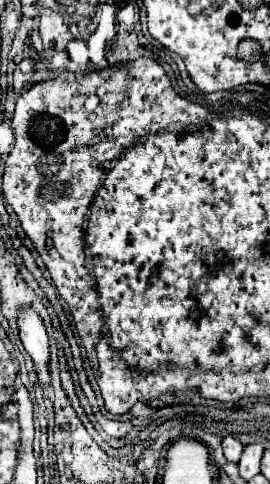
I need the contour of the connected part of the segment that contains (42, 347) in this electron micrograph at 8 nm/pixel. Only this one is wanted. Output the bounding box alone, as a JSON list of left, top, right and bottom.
[17,310,51,368]

